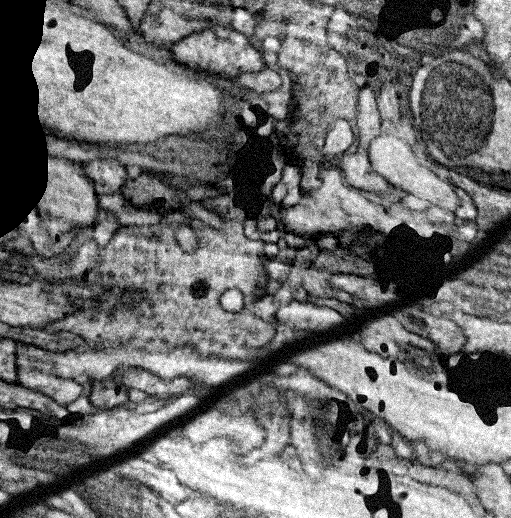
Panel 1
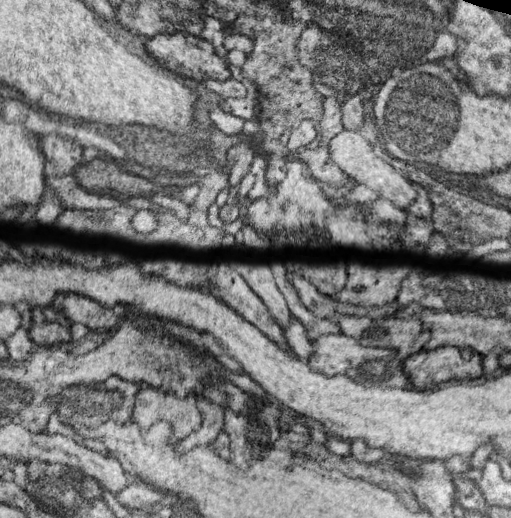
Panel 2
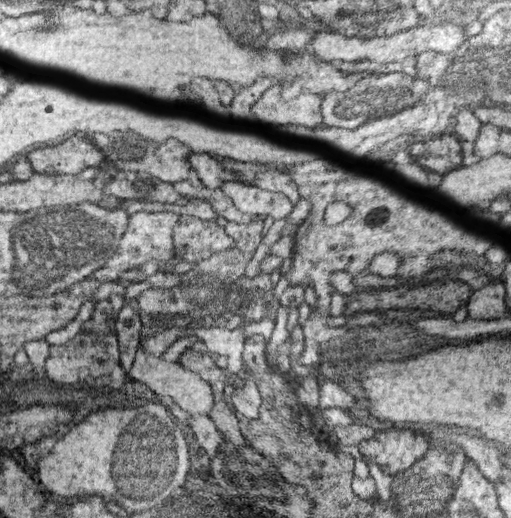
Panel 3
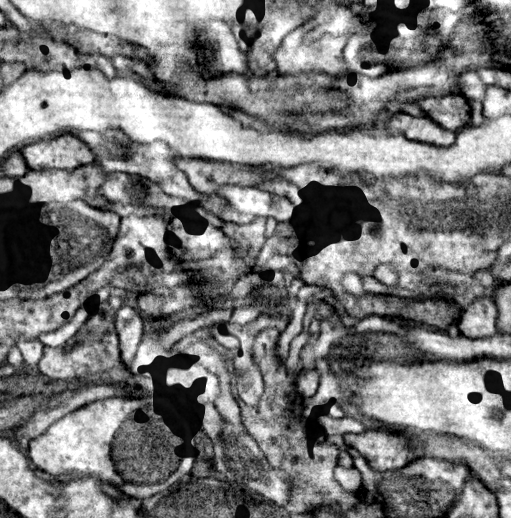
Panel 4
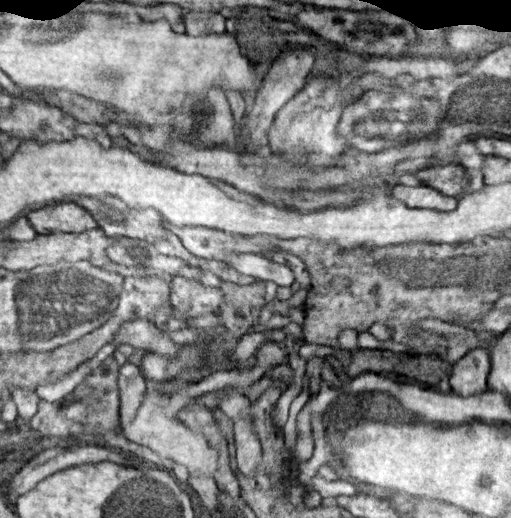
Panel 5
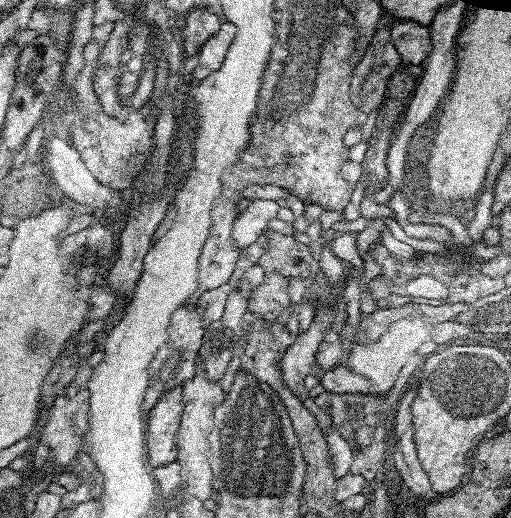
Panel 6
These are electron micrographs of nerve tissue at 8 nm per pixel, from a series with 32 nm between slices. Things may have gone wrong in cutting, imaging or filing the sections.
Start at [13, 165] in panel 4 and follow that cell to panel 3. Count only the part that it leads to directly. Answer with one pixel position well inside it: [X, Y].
[22, 171]

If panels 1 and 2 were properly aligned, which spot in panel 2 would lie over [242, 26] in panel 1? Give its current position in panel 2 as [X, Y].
[211, 36]

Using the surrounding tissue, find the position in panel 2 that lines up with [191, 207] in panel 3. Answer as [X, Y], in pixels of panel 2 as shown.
[323, 304]

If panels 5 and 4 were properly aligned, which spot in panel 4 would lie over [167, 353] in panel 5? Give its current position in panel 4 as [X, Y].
[161, 294]

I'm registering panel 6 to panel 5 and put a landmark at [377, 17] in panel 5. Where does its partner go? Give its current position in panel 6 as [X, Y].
[22, 67]

